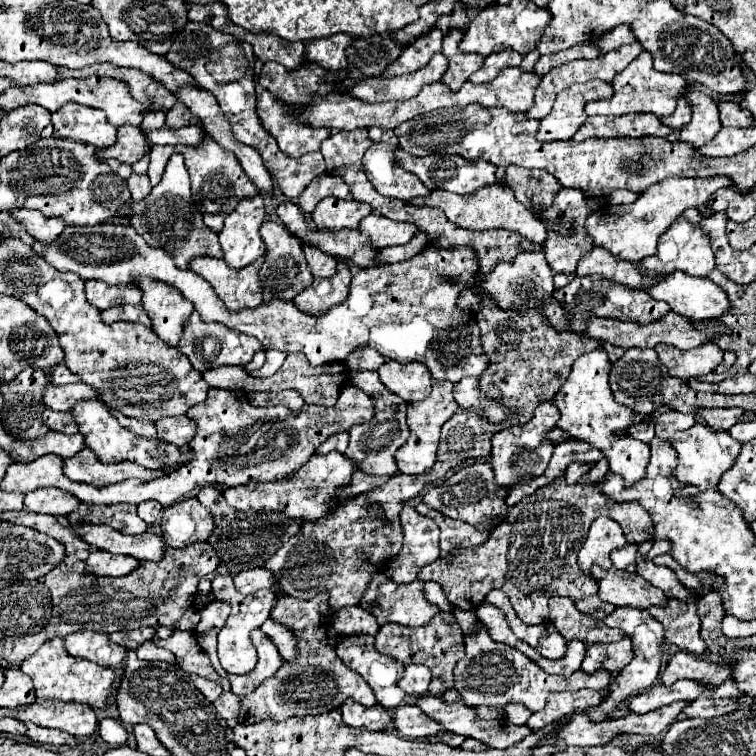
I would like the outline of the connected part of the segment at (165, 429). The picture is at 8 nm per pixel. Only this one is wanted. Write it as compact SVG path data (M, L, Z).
M173 416L157 420L155 428L157 428L157 438L183 448L189 446L189 442L193 440L197 424L187 416Z

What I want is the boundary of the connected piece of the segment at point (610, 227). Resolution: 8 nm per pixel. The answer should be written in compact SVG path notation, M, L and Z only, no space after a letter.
M667 178L659 184L649 186L633 204L629 206L603 206L585 220L585 232L593 238L595 246L609 250L619 260L639 262L651 256L657 248L657 238L669 228L669 224L687 208L703 206L719 188L729 188L737 192L737 186L729 178Z

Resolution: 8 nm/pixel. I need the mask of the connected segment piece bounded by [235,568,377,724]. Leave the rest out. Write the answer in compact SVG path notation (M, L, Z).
M253 568L247 572L241 572L235 576L235 588L237 590L257 590L257 588L269 588L273 594L277 594L277 604L271 612L271 616L285 624L289 630L295 632L299 640L299 656L295 662L283 664L273 678L267 678L253 694L245 696L241 700L241 712L239 712L239 724L257 724L261 720L285 720L291 716L307 716L307 714L323 714L339 708L345 698L353 698L361 702L363 706L373 706L377 700L373 696L373 690L367 686L367 682L349 666L345 666L335 650L327 646L323 640L329 630L331 614L327 594L317 594L317 598L311 600L297 600L289 598L281 586L277 586L277 578L269 574L265 568Z

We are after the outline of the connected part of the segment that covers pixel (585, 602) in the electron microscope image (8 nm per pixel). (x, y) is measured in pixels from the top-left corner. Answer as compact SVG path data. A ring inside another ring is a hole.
M589 596L589 598L583 598L579 602L575 600L575 606L577 606L577 610L581 610L593 618L599 618L599 620L603 620L607 614L611 614L615 610L615 606L601 602L601 598L597 598L597 596Z

